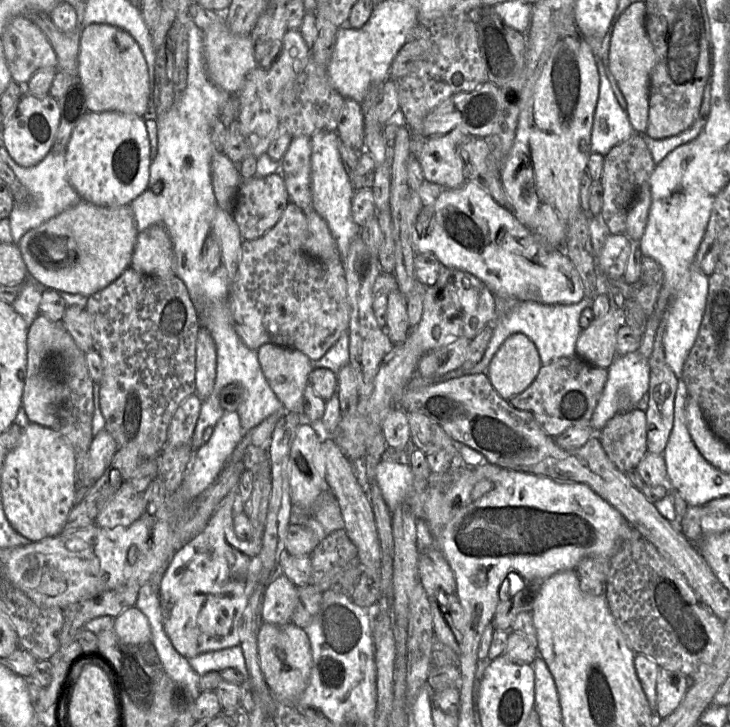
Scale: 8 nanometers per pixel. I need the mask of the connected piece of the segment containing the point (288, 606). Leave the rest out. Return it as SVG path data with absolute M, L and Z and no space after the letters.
M284 574L267 587L262 600L264 623L285 625L291 622L297 603L298 587Z

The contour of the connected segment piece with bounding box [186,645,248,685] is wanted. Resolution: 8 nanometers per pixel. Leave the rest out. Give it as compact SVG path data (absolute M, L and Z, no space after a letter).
M239 645L221 650L204 652L186 659L193 670L200 676L209 671L220 672L226 668L236 668L245 676L248 685L248 670L242 649Z

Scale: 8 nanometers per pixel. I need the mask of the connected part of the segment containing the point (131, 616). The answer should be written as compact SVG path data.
M135 606L125 609L115 617L112 628L124 643L139 644L151 641L149 621Z

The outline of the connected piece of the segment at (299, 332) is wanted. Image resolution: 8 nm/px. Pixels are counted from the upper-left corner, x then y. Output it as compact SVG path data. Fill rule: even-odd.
M307 136L293 137L279 164L280 168L278 172L283 177L290 203L284 210L278 223L267 233L261 237L242 242L238 270L232 284L229 286L228 305L235 331L248 348L257 350L263 344L273 343L283 347L296 349L305 354L312 361L315 361L321 358L335 344L343 332L347 332L351 311L347 294L347 282L343 269L343 263L340 257L320 259L311 255L306 249L306 239L308 238L309 229L304 211L310 211L313 209L311 192L311 138Z

